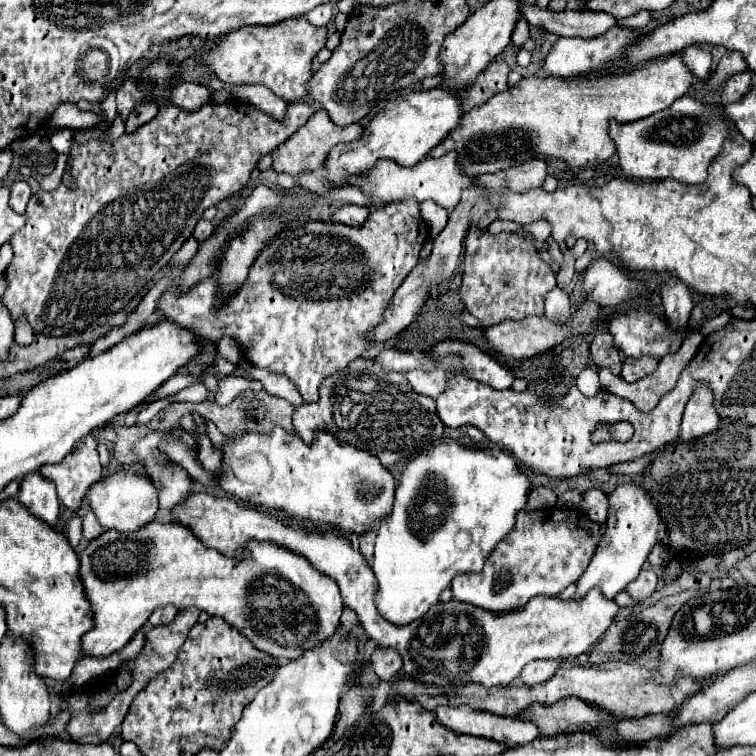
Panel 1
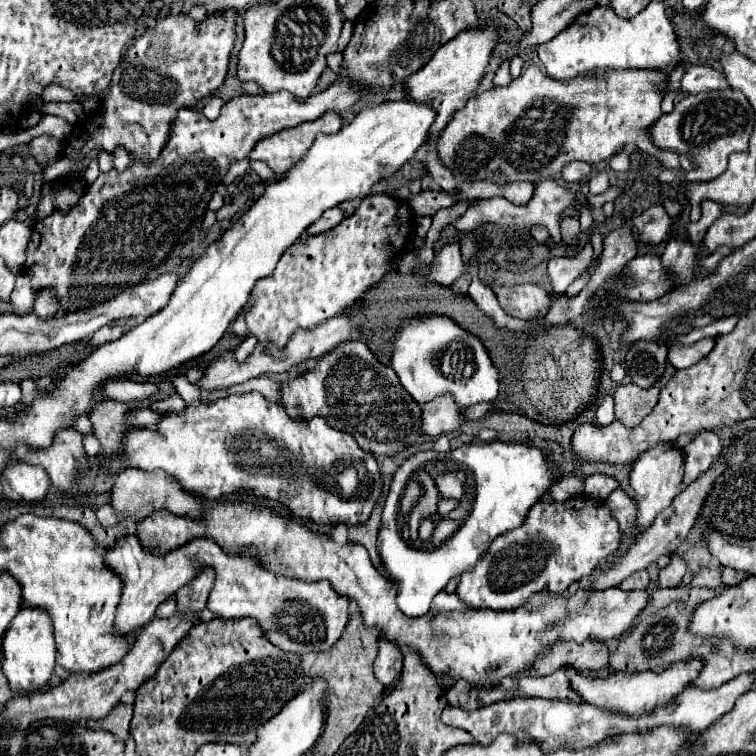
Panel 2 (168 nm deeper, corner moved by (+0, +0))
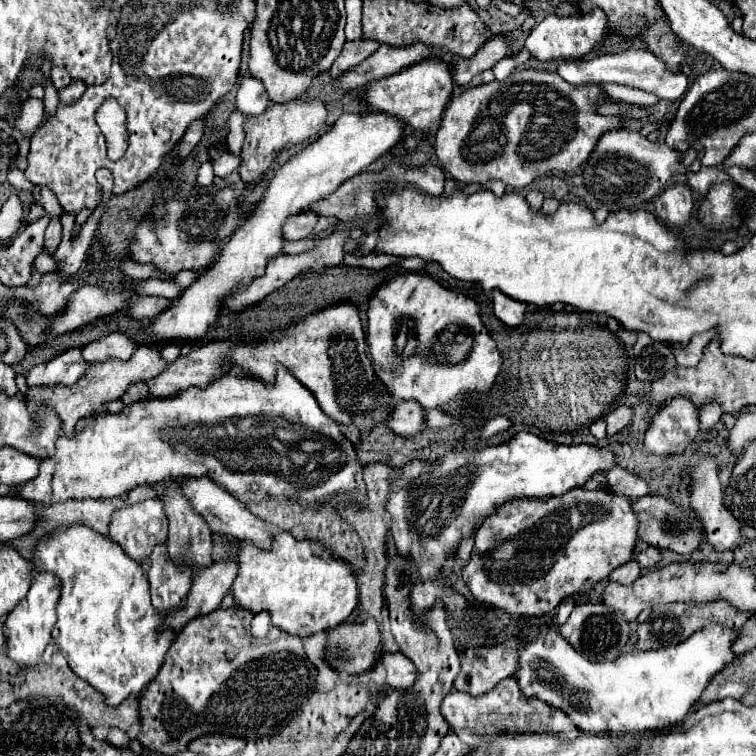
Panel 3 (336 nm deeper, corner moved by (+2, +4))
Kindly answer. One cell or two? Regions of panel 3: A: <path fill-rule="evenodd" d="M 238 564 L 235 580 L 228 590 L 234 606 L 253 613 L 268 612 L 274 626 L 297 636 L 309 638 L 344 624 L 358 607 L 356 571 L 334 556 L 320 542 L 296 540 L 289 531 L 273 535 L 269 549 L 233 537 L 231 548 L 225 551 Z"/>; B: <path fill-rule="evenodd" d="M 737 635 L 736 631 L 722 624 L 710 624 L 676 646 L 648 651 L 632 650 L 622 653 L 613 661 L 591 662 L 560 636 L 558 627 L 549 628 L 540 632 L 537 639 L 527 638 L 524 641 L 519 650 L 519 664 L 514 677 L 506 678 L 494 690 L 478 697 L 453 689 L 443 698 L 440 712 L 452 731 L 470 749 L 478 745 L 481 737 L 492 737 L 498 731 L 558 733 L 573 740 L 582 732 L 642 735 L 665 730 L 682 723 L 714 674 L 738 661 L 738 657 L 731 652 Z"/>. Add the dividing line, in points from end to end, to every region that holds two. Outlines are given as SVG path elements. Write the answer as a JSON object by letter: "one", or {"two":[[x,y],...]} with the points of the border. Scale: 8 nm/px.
{"A":"one","B":{"two":[[515,676],[519,688],[527,696],[537,697],[560,708],[582,731]]}}

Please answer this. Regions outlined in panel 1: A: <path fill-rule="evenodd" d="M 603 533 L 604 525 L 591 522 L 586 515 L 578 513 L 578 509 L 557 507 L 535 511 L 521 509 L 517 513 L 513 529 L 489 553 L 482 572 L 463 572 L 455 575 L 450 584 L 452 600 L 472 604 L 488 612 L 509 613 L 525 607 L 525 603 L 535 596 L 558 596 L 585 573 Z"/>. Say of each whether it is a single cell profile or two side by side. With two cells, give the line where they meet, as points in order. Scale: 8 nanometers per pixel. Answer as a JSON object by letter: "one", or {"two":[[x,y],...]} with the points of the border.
{"A":"one"}

